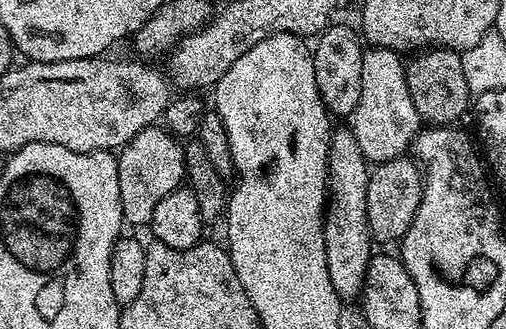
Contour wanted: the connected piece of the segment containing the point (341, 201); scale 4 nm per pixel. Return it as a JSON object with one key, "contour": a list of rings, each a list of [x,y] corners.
{"contour":[[[349,127],[334,128],[329,134],[329,171],[327,174],[327,204],[325,206],[325,254],[331,287],[335,287],[342,302],[356,302],[365,285],[365,272],[375,252],[375,242],[369,236],[367,223],[367,183],[371,172],[359,149],[358,140]]]}

